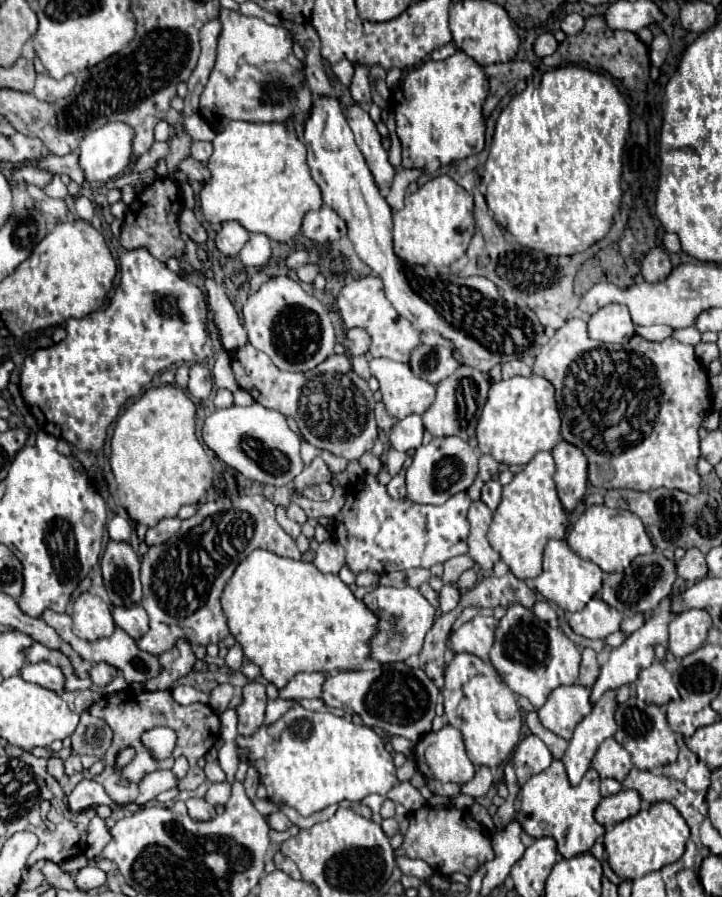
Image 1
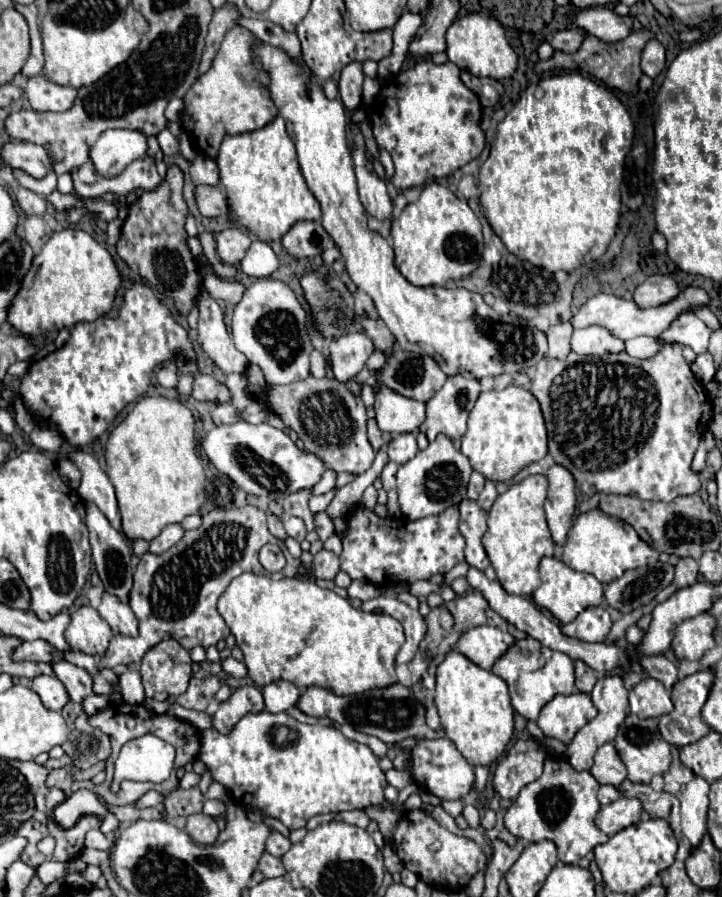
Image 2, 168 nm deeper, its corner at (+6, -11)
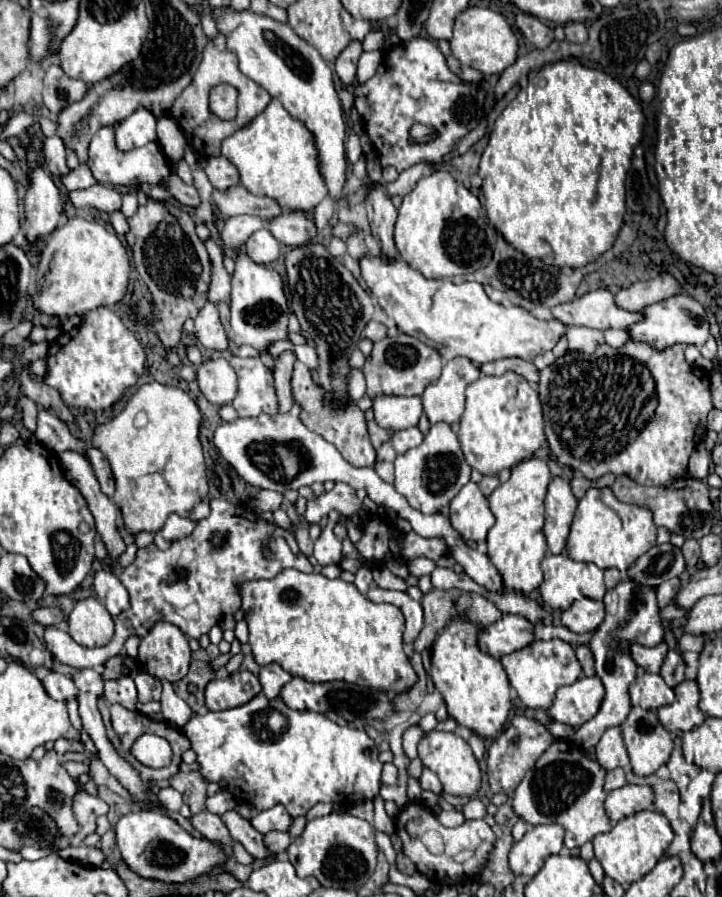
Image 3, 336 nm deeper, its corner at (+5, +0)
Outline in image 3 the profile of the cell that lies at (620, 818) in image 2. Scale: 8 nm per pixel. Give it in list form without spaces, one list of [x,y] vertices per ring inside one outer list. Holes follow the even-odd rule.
[[[625,785],[607,795],[605,811],[611,819],[611,823],[617,823],[619,819],[651,809],[653,807],[653,789],[647,785]]]

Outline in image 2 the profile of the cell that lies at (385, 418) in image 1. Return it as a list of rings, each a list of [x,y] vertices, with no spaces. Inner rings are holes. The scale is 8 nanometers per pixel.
[[[374,418],[368,420],[368,440],[370,440],[370,444],[372,444],[372,448],[376,452],[384,446],[384,432],[378,428],[378,424],[376,424]]]

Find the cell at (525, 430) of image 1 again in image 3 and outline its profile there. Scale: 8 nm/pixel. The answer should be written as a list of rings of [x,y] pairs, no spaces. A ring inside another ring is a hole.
[[[513,371],[501,377],[481,375],[467,387],[465,395],[467,403],[457,437],[465,461],[481,475],[499,475],[501,469],[515,467],[545,445],[539,393],[521,375]]]

